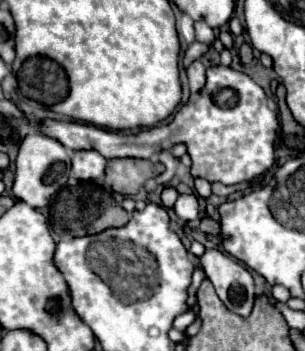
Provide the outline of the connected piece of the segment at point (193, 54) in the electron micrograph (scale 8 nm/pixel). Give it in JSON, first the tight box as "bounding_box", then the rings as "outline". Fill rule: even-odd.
{"bounding_box":[184,42,210,66],"outline":[[[194,42],[190,44],[190,48],[186,50],[186,58],[184,58],[184,64],[190,66],[194,60],[198,60],[202,54],[206,54],[210,50],[208,44],[202,44],[202,42]]]}

